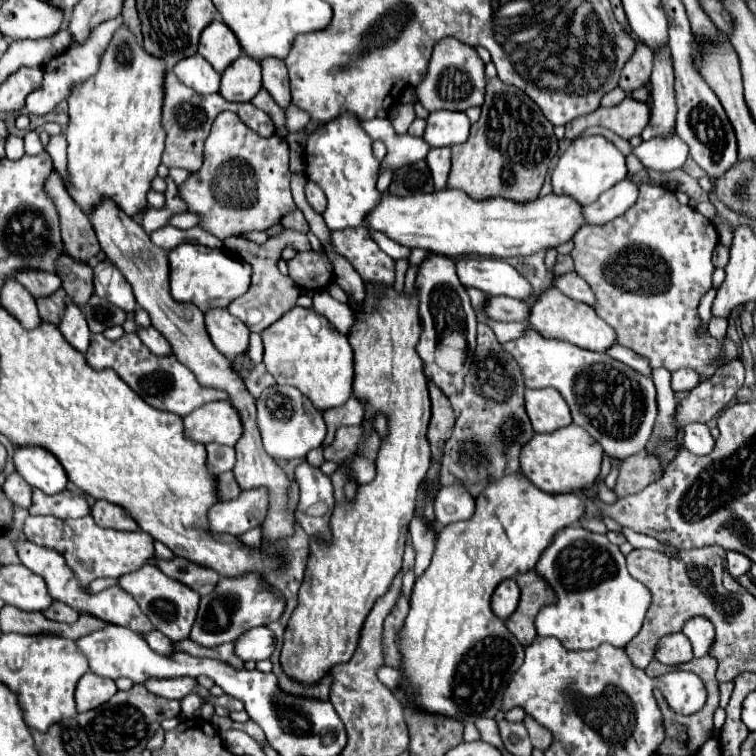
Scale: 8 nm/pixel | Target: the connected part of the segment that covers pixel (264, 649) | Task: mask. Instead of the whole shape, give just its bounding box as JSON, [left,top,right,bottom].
[235,627,275,661]

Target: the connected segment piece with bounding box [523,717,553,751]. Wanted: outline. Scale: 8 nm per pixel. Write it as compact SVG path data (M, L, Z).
M525 717L523 719L523 723L525 723L525 727L527 727L527 733L529 733L529 739L531 739L531 743L533 743L533 747L535 749L547 749L549 747L549 743L553 743L551 739L551 735L549 735L549 729L545 729L543 725L539 725L537 721L533 721L531 717Z

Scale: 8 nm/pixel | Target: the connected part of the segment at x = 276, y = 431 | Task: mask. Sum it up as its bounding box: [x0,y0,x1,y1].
[257,385,327,459]

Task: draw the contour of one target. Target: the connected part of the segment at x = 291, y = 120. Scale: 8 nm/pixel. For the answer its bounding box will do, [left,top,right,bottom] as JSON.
[285,105,310,133]

